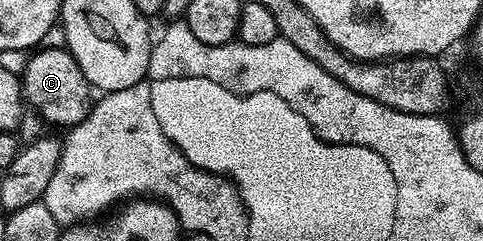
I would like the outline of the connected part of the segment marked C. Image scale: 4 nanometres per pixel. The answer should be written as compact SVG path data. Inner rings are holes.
M38 47L26 59L25 68L19 75L19 79L24 103L34 113L37 113L46 125L72 126L88 116L91 107L91 99L89 100L91 86L83 74L83 70L79 70L79 62L75 62L75 58L70 54L68 48Z

